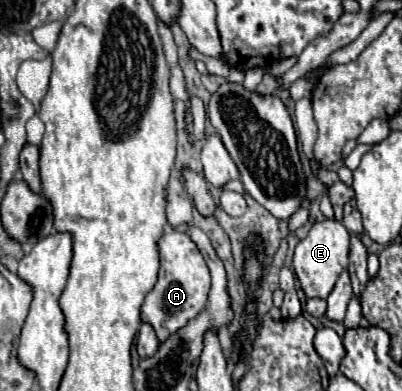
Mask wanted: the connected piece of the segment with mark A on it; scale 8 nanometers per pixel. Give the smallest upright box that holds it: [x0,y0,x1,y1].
[142,230,210,342]

